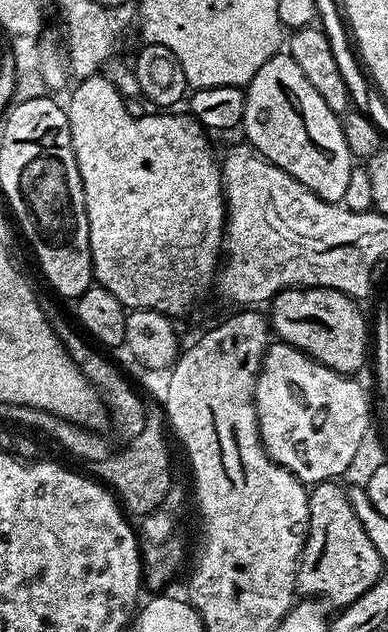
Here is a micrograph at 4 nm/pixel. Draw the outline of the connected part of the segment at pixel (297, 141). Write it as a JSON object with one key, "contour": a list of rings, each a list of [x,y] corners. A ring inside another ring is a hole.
{"contour":[[[277,52],[273,58],[266,60],[262,68],[248,81],[246,87],[246,112],[242,123],[242,131],[247,145],[251,146],[261,158],[270,164],[282,168],[294,180],[298,180],[310,192],[314,192],[327,202],[343,203],[346,187],[350,181],[350,172],[354,159],[343,135],[341,115],[336,114],[327,104],[326,98],[314,89],[314,84],[306,80],[306,72],[291,53]]]}

